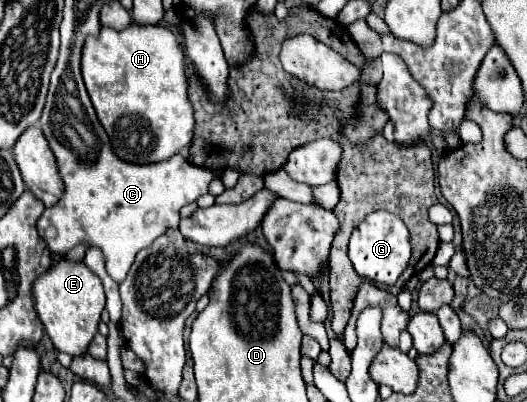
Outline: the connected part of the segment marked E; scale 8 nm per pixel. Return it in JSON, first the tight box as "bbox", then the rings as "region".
{"bbox":[33,258,105,356],"region":[[[61,258],[53,262],[53,268],[49,268],[49,272],[41,274],[35,280],[33,294],[35,294],[35,310],[53,346],[69,356],[87,354],[91,340],[97,334],[101,312],[105,308],[105,294],[99,276],[95,276],[83,262],[71,262]]]}

